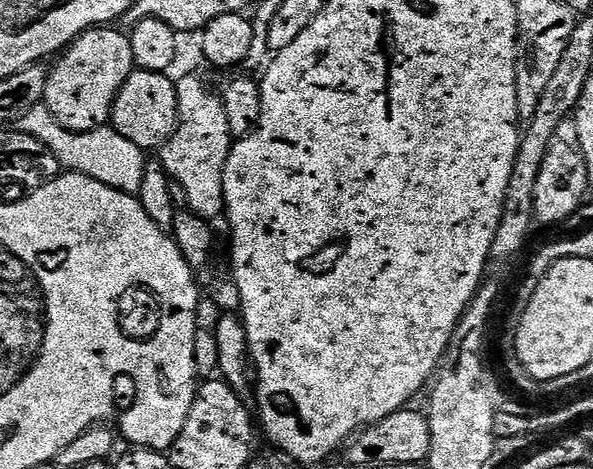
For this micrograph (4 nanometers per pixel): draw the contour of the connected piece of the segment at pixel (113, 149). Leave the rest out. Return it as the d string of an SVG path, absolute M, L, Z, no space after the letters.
M39 105L30 110L23 119L19 119L16 127L25 135L36 137L36 141L44 141L44 145L48 145L48 149L56 153L67 172L87 175L112 189L132 196L137 196L140 185L144 182L147 152L132 145L128 137L120 137L120 133L115 131L113 126L107 125L88 133L76 133L64 129L64 125L60 125L60 121L56 121L56 117L52 117L52 113L44 105Z

